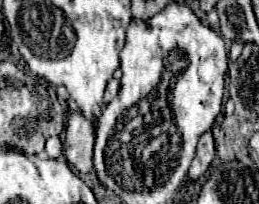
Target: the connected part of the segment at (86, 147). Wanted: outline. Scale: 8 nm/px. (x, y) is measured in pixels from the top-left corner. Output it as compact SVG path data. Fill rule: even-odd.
M78 111L70 113L64 139L64 157L70 167L74 167L78 173L88 173L92 169L92 147L92 123Z

